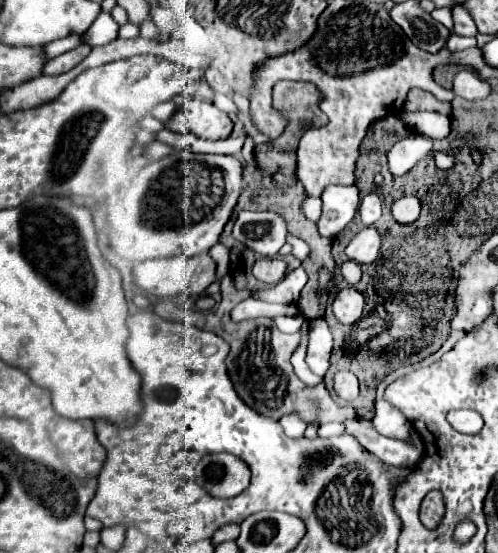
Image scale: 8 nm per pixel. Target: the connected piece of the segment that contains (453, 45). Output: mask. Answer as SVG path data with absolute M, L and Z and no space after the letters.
M451 31L449 39L447 39L449 51L463 51L463 49L469 49L469 47L475 47L475 37L461 37L461 35L455 35Z

